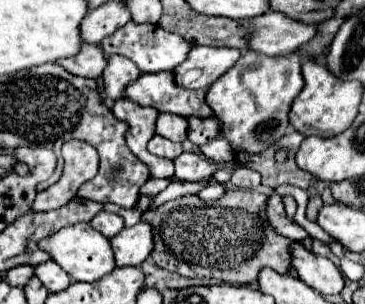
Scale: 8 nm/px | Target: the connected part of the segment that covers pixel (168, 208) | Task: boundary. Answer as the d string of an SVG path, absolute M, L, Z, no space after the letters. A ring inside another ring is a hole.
M230 190L216 202L204 202L198 196L182 196L162 204L160 208L146 210L142 220L152 222L152 230L154 230L152 260L160 268L176 272L186 278L200 278L200 280L216 278L216 280L222 280L228 284L240 284L240 286L258 280L260 270L266 266L274 268L278 274L288 274L288 268L292 264L290 246L294 244L294 240L278 234L274 226L268 222L266 202L268 202L268 196L260 192Z

